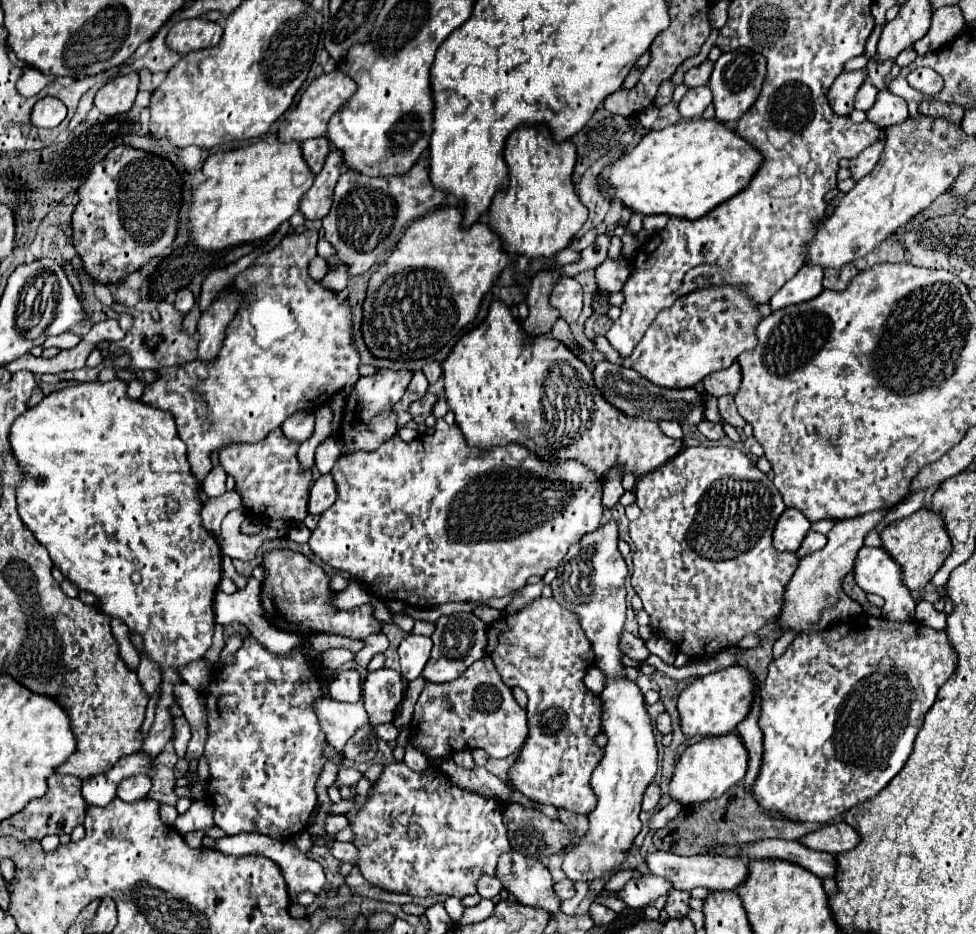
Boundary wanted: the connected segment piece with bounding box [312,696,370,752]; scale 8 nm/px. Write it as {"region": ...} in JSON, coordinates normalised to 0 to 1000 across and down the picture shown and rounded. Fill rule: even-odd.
{"region":[[[330,745],[322,749],[320,758],[326,767],[330,782],[334,784],[334,792],[346,805],[350,805],[350,799],[355,797],[357,790],[365,786],[367,779],[379,777],[371,749],[367,754],[350,754],[350,752],[342,752],[336,745]]]}

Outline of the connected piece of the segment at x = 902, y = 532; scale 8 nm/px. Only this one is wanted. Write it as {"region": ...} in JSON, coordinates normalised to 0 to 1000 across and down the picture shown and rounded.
{"region":[[[943,544],[934,552],[910,561],[902,570],[902,578],[904,578],[906,589],[910,589],[910,593],[918,602],[924,604],[928,627],[932,632],[939,632],[939,634],[947,632],[947,627],[963,610],[963,606],[967,604],[967,600],[975,591],[975,578],[973,578],[971,570],[969,570],[967,555],[961,548],[953,546],[953,544]]]}

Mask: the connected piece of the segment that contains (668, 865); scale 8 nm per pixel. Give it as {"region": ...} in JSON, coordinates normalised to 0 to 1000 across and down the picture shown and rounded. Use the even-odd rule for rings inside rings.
{"region":[[[668,912],[662,916],[662,927],[666,936],[682,940],[693,953],[703,953],[703,955],[715,949],[721,949],[725,953],[754,953],[764,942],[766,936],[766,923],[752,921],[748,916],[732,916],[732,914],[695,916],[686,912]]]}

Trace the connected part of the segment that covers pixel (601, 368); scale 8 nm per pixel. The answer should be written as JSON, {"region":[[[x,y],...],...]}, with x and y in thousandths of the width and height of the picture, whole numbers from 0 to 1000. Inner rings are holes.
{"region":[[[617,385],[609,392],[607,405],[609,405],[609,413],[617,420],[619,428],[623,428],[631,439],[635,439],[637,443],[645,448],[658,448],[658,450],[668,450],[668,452],[695,450],[695,454],[699,456],[701,454],[713,456],[721,450],[723,420],[717,420],[713,415],[686,418],[686,415],[670,413],[662,405],[656,405],[656,400],[652,400],[652,396],[648,396],[645,392],[633,392],[623,385]]]}

